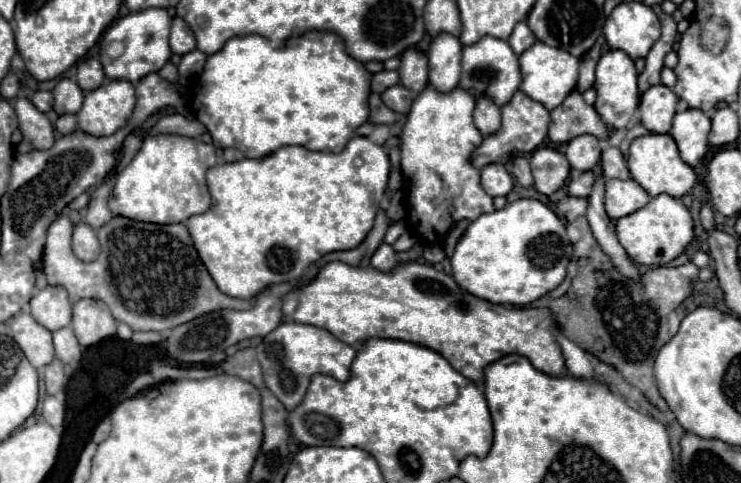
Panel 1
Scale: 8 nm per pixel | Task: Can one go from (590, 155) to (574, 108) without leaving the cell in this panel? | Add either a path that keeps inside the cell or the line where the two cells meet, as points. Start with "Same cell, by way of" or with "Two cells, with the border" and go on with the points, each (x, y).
Two cells, with the border (565, 145), (572, 138), (582, 136), (582, 134), (592, 134), (592, 136), (596, 136), (596, 138), (601, 139), (603, 142)

